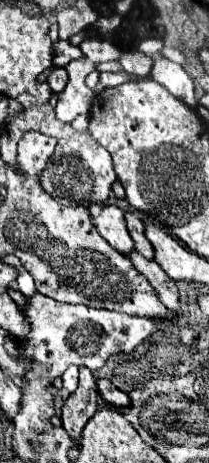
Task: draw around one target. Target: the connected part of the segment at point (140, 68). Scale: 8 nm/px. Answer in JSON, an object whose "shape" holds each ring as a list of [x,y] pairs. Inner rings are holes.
{"shape":[[[136,50],[124,52],[120,56],[120,64],[126,72],[136,74],[136,76],[148,76],[150,70],[152,70],[152,60],[146,58],[142,52],[136,52]]]}

